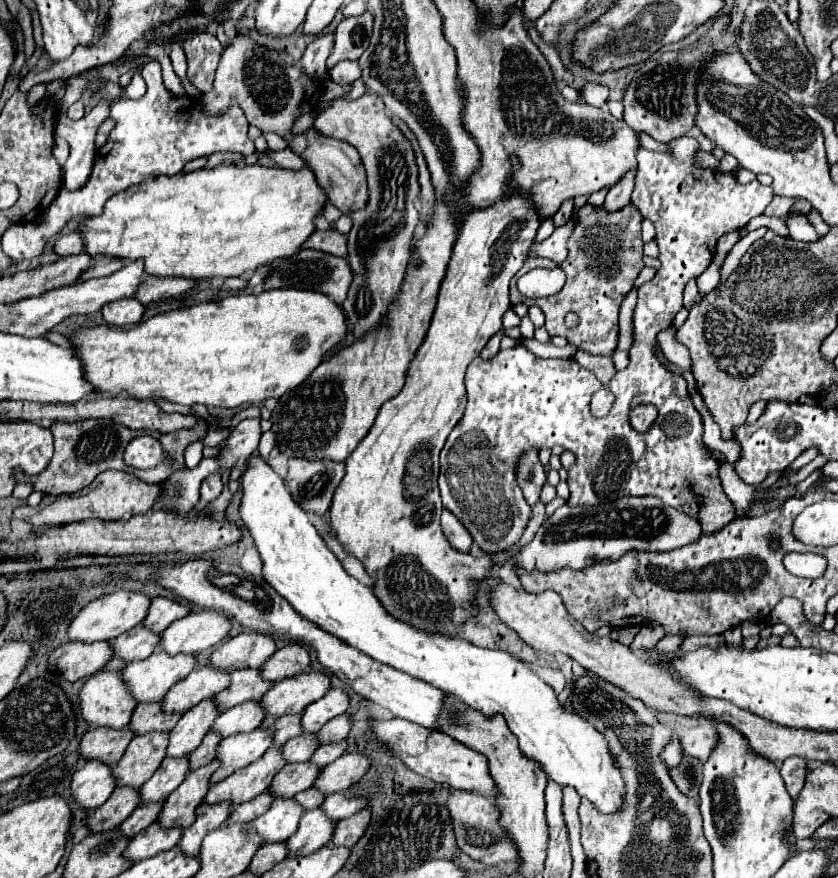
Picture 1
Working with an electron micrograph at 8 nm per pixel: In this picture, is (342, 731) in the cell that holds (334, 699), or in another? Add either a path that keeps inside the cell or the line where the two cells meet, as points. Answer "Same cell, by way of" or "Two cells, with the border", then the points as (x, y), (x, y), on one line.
Two cells, with the border (315, 734), (328, 721), (330, 721), (330, 719), (333, 719), (334, 717), (337, 717), (338, 715), (343, 715), (345, 713)

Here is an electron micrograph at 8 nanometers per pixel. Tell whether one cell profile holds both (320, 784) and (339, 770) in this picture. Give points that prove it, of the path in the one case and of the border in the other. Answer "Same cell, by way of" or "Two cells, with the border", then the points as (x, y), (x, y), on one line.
Same cell, by way of (329, 777)

